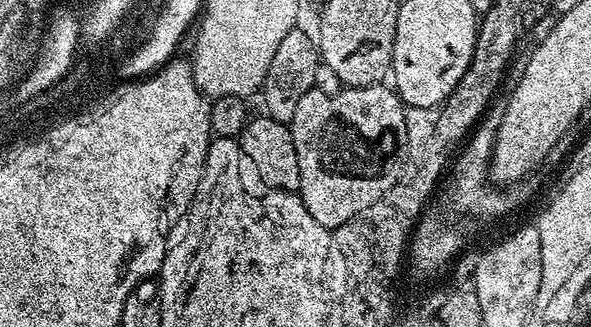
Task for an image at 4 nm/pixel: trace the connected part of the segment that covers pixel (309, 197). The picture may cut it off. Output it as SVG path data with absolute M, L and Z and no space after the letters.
M345 86L332 95L313 89L294 109L290 126L298 157L298 194L318 225L341 227L362 209L370 209L386 189L401 182L406 105L391 86L386 86Z

